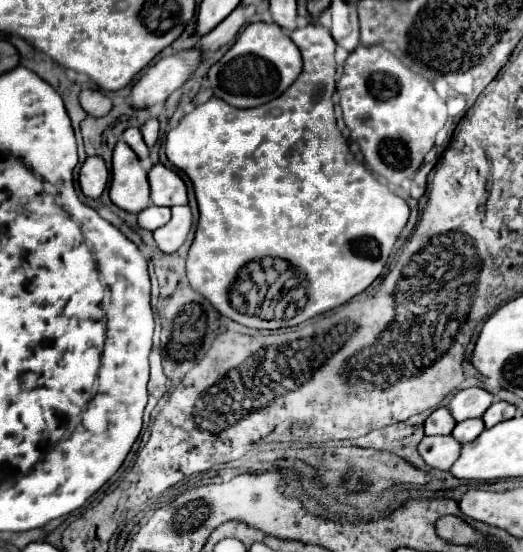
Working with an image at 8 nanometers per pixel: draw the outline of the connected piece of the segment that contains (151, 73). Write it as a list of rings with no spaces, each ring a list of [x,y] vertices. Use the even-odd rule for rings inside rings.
[[[196,47],[162,57],[134,85],[132,105],[152,107],[156,103],[164,103],[172,91],[176,91],[180,85],[184,85],[190,79],[190,75],[198,69],[200,63],[202,55]]]

